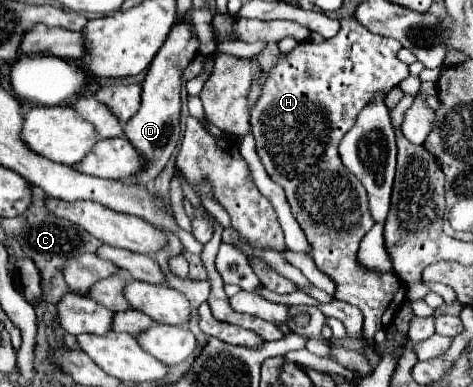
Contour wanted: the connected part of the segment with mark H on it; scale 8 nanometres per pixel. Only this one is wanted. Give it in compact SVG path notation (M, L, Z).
M341 18L341 30L337 36L321 44L315 44L311 40L299 42L297 48L291 50L271 70L259 96L259 102L251 110L251 128L257 142L257 154L271 180L283 186L293 216L307 234L307 240L311 242L313 260L317 268L335 282L335 298L355 304L363 312L363 338L345 336L341 340L333 338L331 342L345 350L355 350L363 354L373 367L379 363L378 355L369 349L369 345L374 343L375 334L379 330L385 330L393 322L399 304L403 304L405 300L405 284L393 274L393 270L369 270L357 258L359 242L373 228L375 222L367 206L367 192L363 190L363 184L339 160L337 146L341 138L349 132L349 128L355 124L355 118L359 116L363 106L371 104L379 92L391 90L409 76L409 66L403 66L395 56L401 48L402 45L397 40L373 34L357 20Z

